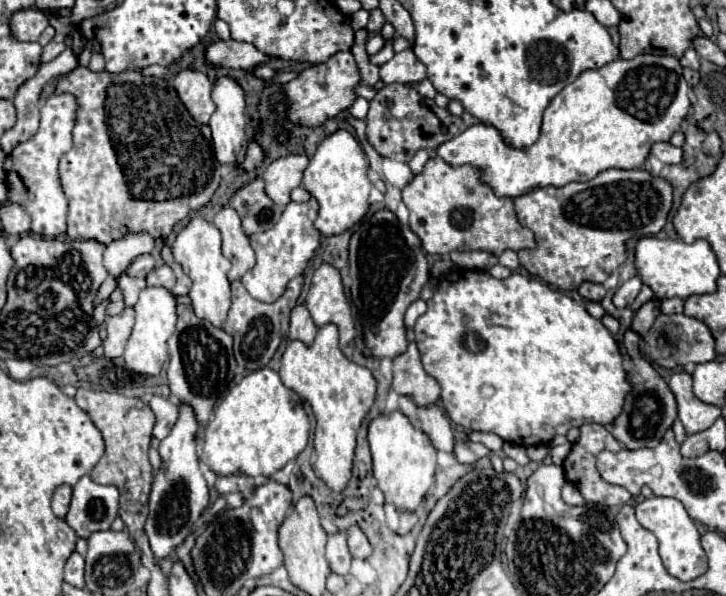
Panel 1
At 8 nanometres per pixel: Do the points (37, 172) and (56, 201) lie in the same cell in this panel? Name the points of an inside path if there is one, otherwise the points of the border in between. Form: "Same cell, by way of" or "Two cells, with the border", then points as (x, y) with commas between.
Same cell, by way of (49, 186)

